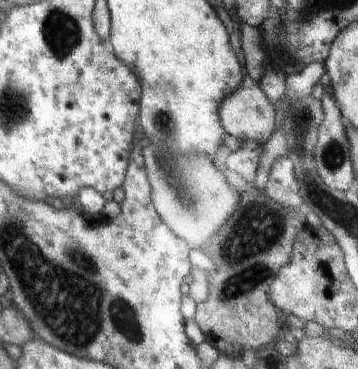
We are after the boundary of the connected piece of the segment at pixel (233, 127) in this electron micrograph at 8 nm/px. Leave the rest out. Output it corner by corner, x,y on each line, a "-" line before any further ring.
259,85
240,86
219,107
225,133
242,142
265,144
276,127
276,111
266,99

